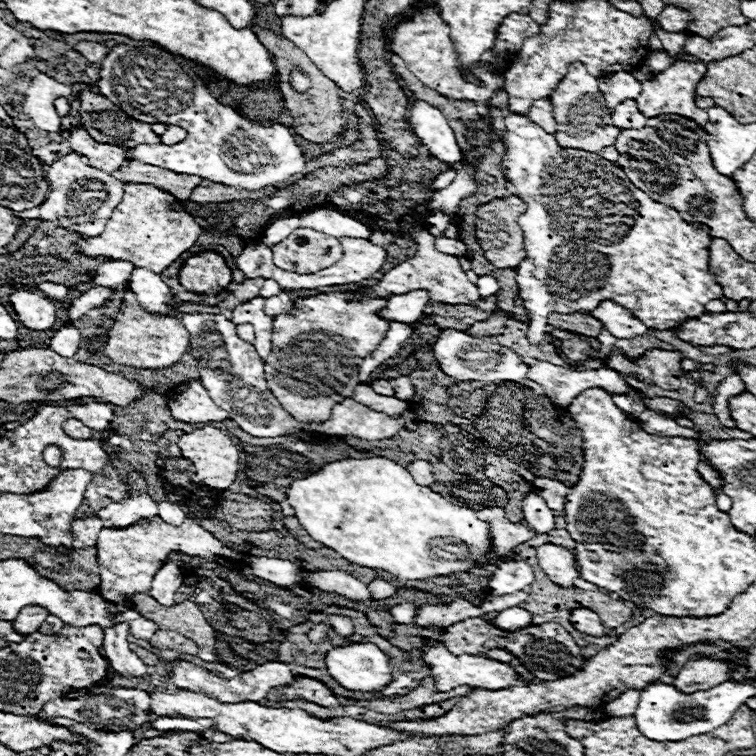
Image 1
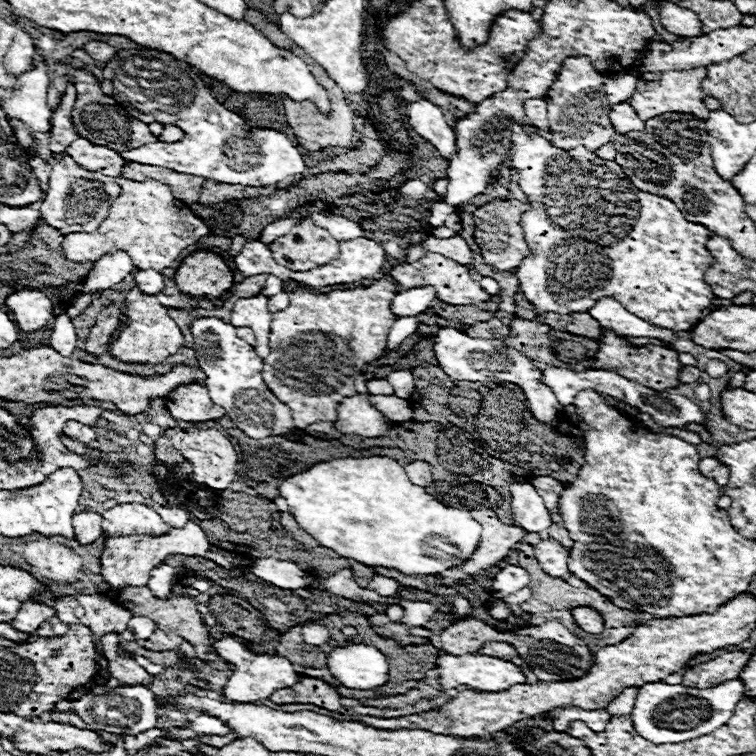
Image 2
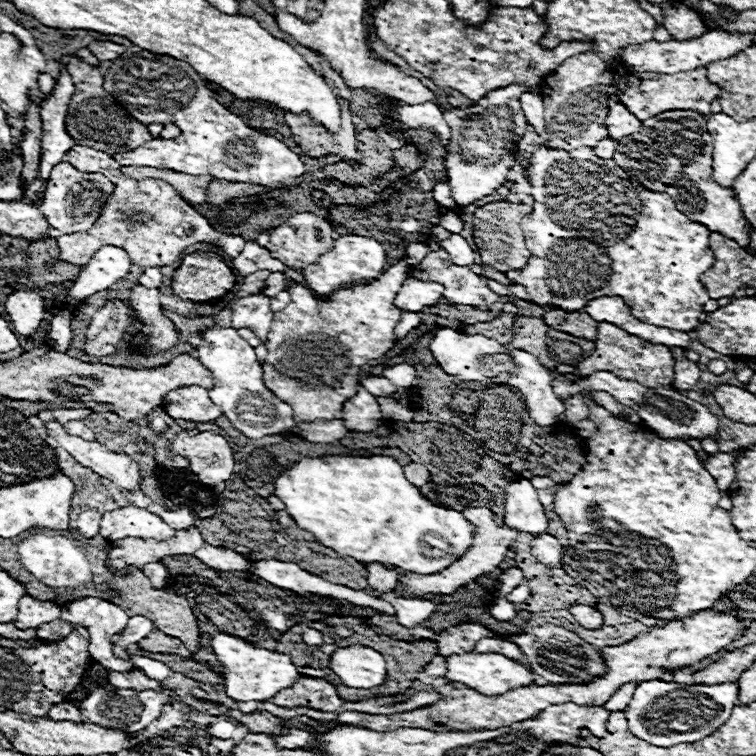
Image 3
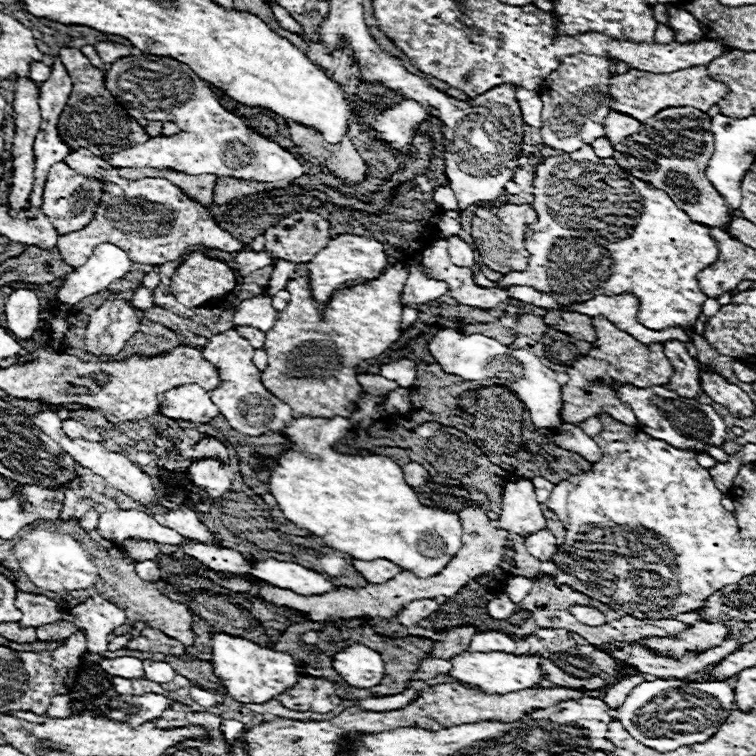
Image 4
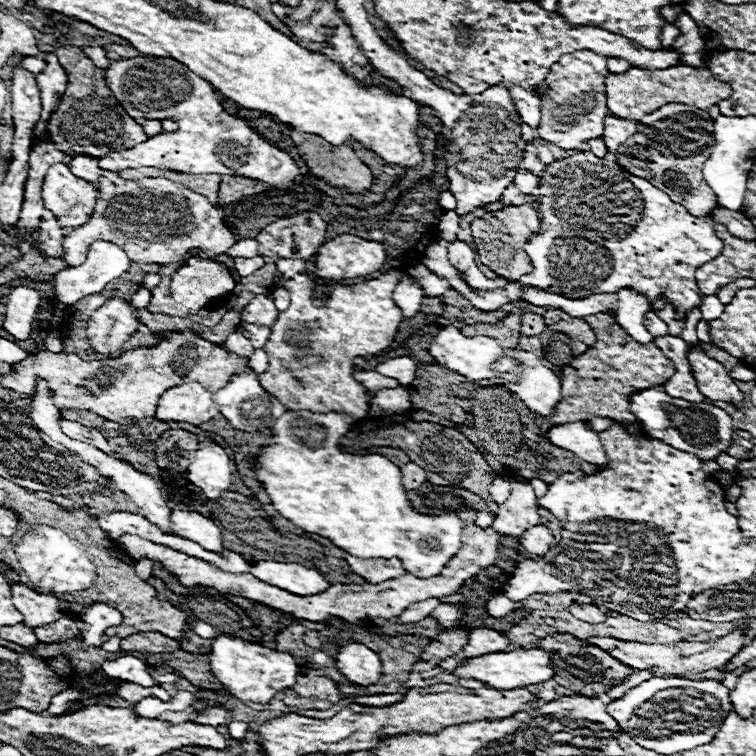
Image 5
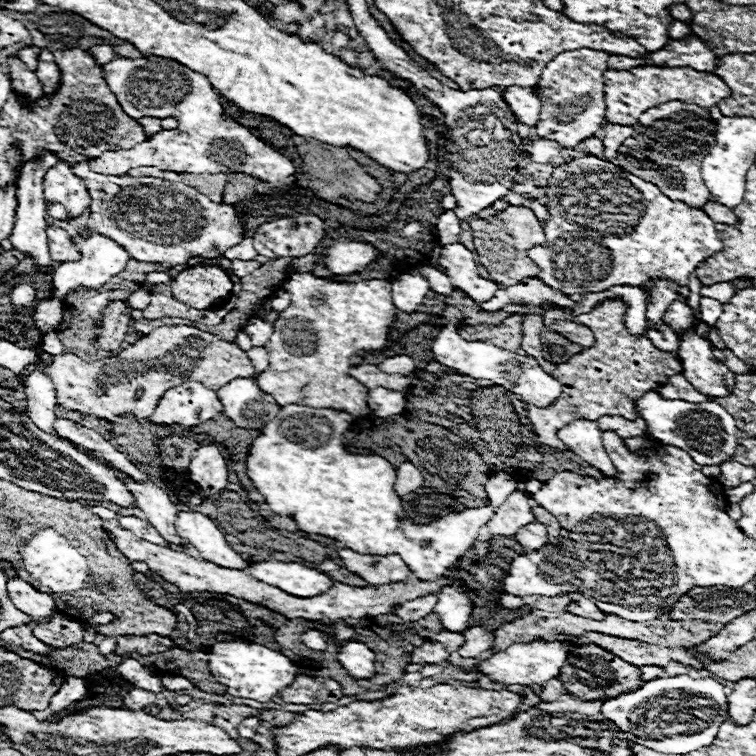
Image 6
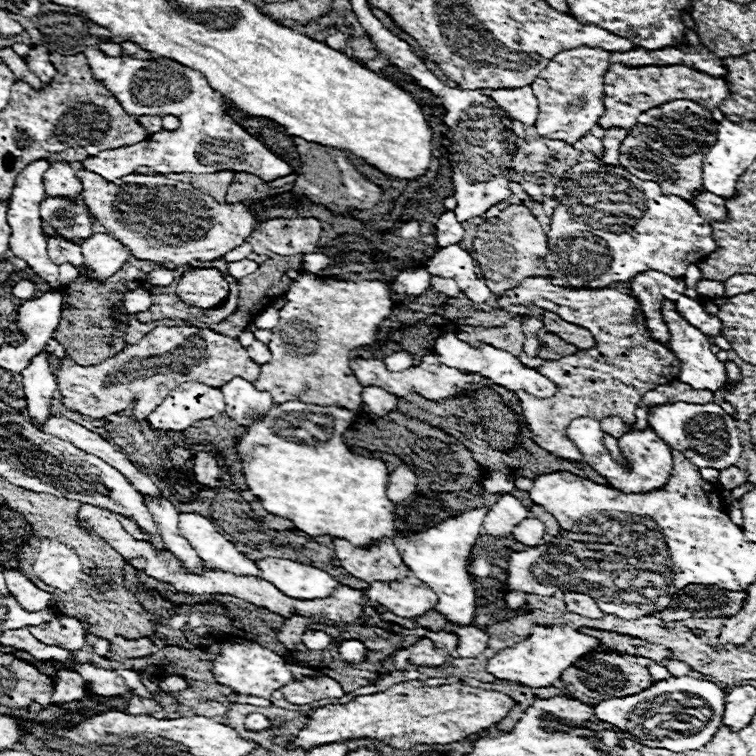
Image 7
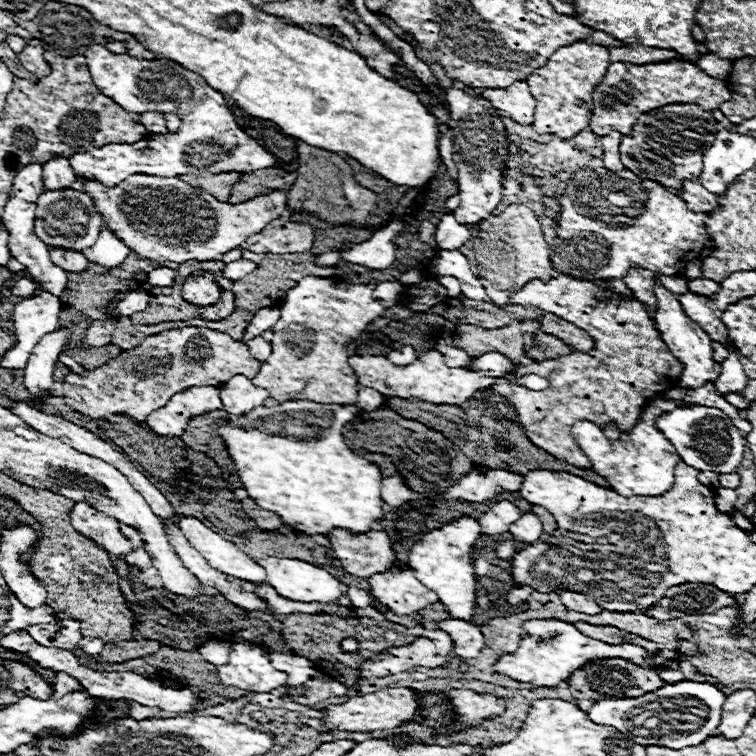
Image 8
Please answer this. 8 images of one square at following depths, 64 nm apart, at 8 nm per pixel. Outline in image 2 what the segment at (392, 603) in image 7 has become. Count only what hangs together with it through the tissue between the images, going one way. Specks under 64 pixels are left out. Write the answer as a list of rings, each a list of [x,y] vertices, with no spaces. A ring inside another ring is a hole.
[[[340,570],[328,578],[320,578],[320,576],[312,576],[316,582],[324,584],[324,588],[332,594],[356,600],[371,602],[388,602],[388,600],[396,600],[396,596],[384,597],[380,596],[368,588],[360,588],[352,576],[350,570]],[[400,600],[396,604],[400,604],[406,612],[406,620],[402,620],[406,626],[426,626],[426,622],[430,622],[437,612],[437,608],[428,602]]]

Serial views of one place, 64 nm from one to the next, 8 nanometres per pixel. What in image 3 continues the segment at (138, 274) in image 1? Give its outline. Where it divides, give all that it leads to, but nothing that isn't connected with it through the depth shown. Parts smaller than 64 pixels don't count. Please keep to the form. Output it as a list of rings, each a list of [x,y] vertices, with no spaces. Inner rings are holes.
[[[146,268],[140,278],[138,278],[138,284],[142,284],[144,288],[160,288],[162,284],[162,274],[158,268]]]

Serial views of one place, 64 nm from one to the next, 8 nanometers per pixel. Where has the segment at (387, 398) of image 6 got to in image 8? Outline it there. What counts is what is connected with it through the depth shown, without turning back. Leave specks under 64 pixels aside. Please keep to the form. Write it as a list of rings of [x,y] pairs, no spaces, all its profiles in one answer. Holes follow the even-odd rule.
[[[360,388],[358,390],[358,404],[356,404],[362,412],[374,412],[380,408],[386,408],[386,396],[382,396],[378,390],[374,388]]]

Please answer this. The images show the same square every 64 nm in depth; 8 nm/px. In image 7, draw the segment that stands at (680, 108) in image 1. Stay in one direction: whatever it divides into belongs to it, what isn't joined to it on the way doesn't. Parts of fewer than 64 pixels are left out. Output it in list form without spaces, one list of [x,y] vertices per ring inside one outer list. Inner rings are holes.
[[[612,64],[604,76],[604,116],[598,122],[600,128],[626,128],[632,130],[636,126],[638,114],[648,108],[662,106],[672,100],[692,100],[708,110],[718,106],[722,100],[730,96],[728,86],[722,78],[706,76],[694,68],[686,66],[638,66],[626,68],[620,64]]]

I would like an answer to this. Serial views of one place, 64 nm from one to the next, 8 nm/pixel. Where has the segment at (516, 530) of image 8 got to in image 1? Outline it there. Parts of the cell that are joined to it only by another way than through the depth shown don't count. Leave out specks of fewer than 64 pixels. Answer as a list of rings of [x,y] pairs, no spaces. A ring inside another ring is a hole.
[[[544,544],[538,548],[538,560],[540,568],[550,576],[550,580],[564,588],[576,588],[574,580],[580,578],[580,572],[576,568],[576,558],[570,550],[554,544]]]

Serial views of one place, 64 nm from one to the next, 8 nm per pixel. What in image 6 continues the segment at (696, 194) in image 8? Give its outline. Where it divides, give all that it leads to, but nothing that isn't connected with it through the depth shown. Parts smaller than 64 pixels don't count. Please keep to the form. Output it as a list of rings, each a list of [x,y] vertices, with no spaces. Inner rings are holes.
[[[710,200],[710,204],[706,204],[706,208],[702,208],[714,222],[718,224],[738,224],[738,216],[734,216],[734,212],[730,208],[722,208],[722,204],[718,204],[716,200]]]

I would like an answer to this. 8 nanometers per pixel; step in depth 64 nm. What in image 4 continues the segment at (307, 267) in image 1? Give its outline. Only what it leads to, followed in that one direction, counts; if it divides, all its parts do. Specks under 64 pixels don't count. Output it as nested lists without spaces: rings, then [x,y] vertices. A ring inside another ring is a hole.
[[[296,212],[284,218],[280,224],[264,232],[264,250],[288,262],[310,262],[322,248],[328,246],[330,224],[314,212]]]

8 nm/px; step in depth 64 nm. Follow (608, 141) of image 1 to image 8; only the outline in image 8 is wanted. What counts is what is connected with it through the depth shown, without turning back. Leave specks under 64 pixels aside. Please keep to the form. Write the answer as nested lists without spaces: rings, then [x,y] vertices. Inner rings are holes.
[[[578,42],[566,48],[558,48],[546,66],[538,68],[528,78],[530,92],[536,100],[536,114],[532,128],[538,134],[554,134],[564,140],[572,140],[578,132],[590,126],[592,118],[592,92],[596,84],[602,82],[608,68],[608,48],[594,46],[588,42]]]

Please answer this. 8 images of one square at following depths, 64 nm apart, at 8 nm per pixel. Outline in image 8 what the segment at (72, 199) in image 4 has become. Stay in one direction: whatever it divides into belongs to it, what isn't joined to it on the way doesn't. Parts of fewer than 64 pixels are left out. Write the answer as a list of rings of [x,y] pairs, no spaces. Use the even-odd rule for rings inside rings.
[[[54,158],[44,164],[44,188],[46,190],[66,190],[76,182],[74,170],[66,158]]]

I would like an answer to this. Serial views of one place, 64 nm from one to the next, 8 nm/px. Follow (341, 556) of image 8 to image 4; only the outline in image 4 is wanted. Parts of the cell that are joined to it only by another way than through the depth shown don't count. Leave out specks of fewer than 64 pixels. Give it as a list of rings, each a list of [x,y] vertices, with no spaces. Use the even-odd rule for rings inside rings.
[[[354,560],[352,564],[356,566],[356,570],[360,570],[360,574],[370,584],[384,584],[384,582],[392,580],[400,572],[400,568],[394,562],[390,562],[390,560],[372,560],[372,562]]]

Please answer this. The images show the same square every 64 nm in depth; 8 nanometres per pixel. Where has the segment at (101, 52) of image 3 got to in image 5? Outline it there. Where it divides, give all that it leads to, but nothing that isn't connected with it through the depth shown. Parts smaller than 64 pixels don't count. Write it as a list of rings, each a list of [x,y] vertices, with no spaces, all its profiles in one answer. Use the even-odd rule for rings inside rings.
[[[108,44],[108,46],[102,46],[106,50],[106,56],[114,62],[118,58],[134,58],[134,56],[140,56],[140,52],[132,46],[120,46],[120,44]]]

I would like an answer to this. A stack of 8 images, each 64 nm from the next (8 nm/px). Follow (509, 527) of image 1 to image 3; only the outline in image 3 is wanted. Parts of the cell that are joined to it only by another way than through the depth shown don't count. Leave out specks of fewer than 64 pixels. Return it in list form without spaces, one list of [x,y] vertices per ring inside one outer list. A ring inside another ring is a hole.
[[[466,508],[464,510],[464,516],[476,526],[476,538],[474,538],[474,544],[472,548],[462,556],[458,558],[450,568],[438,572],[438,574],[430,574],[430,576],[420,576],[420,574],[406,574],[404,572],[404,578],[398,580],[398,590],[402,590],[402,596],[424,596],[424,594],[452,594],[456,592],[460,586],[468,584],[470,580],[486,574],[486,572],[492,572],[494,566],[500,566],[500,562],[506,558],[506,552],[508,548],[512,546],[514,538],[518,536],[518,530],[514,528],[508,528],[508,526],[498,526],[494,522],[494,514],[490,508]]]

